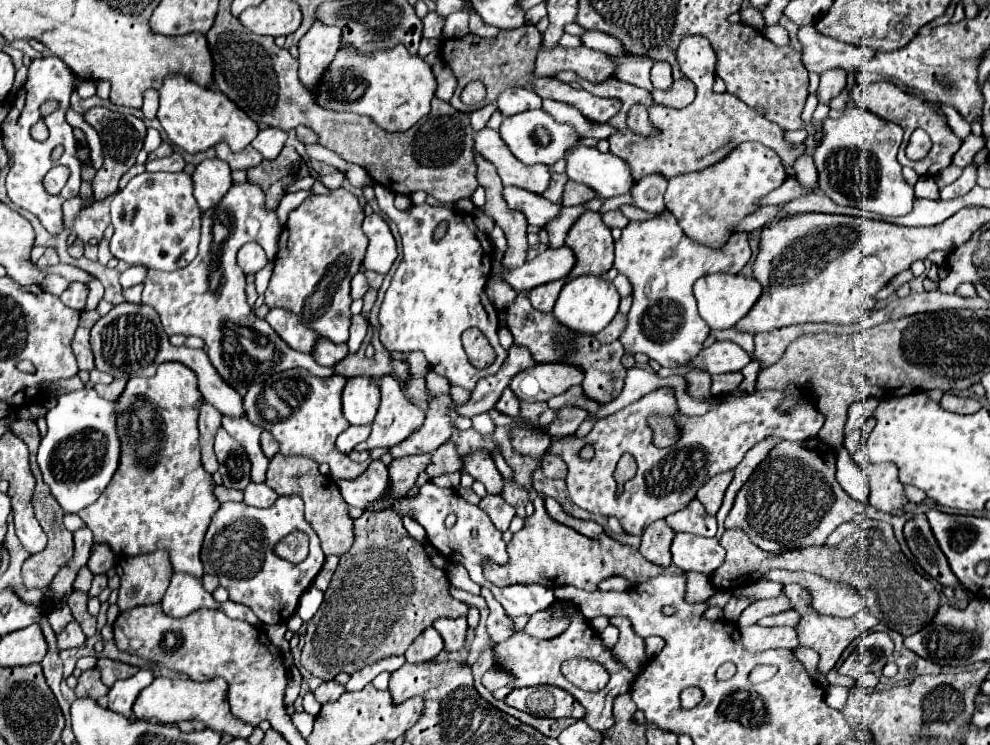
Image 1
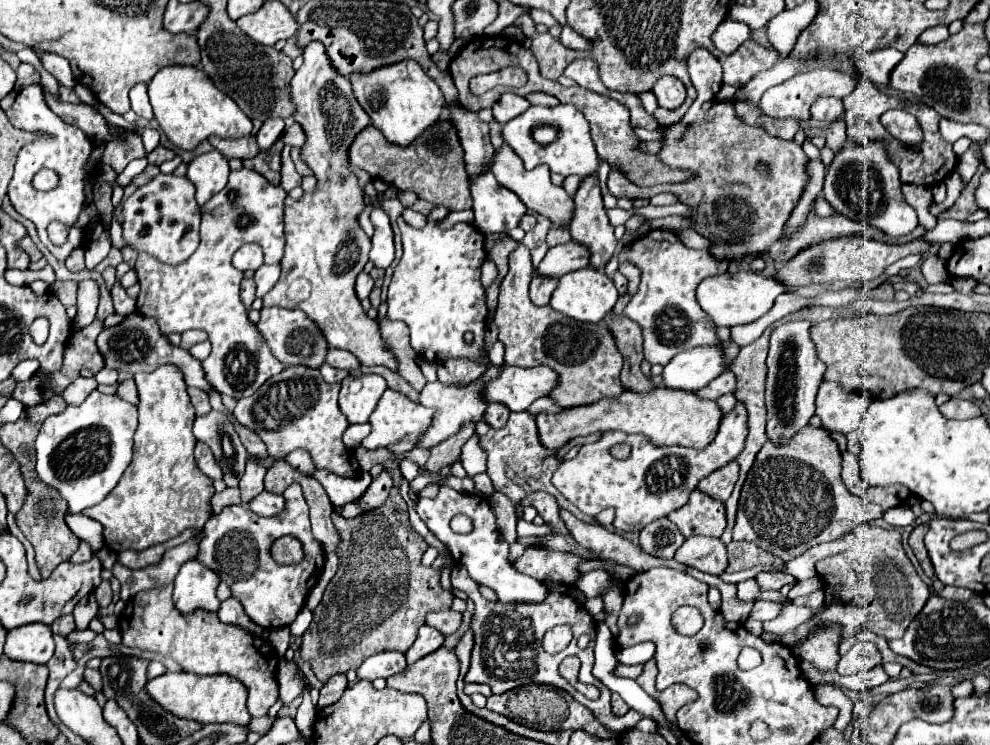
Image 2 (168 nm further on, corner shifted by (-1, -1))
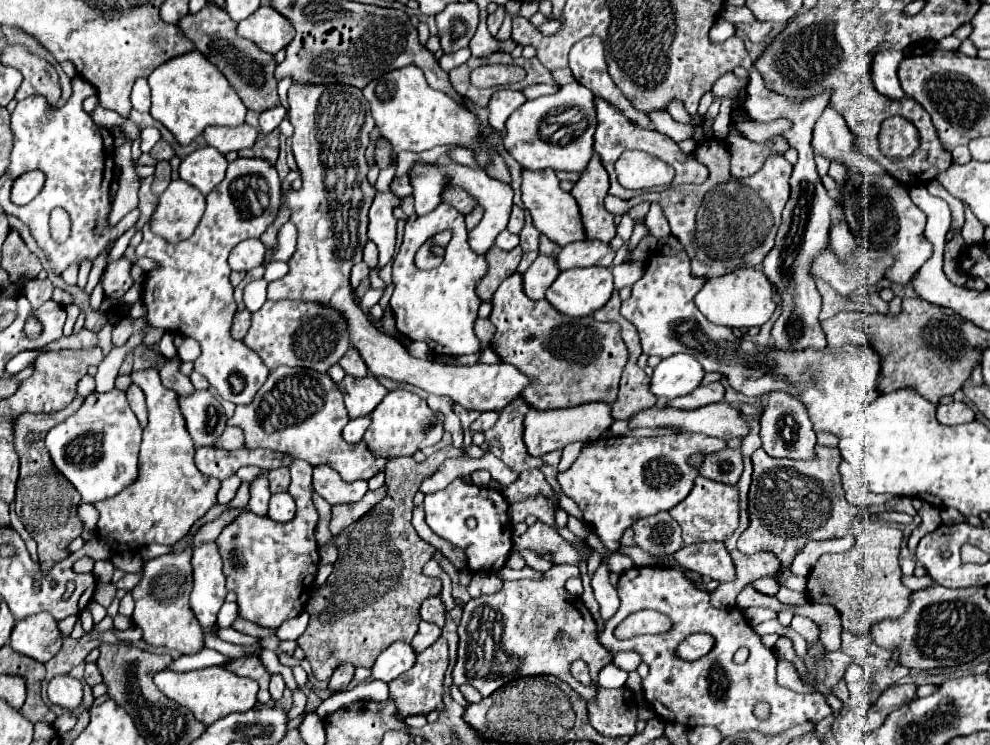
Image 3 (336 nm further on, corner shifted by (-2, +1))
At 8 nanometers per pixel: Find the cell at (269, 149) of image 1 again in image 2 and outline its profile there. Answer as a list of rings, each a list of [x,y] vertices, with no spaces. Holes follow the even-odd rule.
[[[282,118],[266,120],[264,126],[260,128],[260,132],[256,134],[256,142],[258,142],[260,150],[270,150],[272,144],[282,136],[282,132],[284,132],[284,120]]]

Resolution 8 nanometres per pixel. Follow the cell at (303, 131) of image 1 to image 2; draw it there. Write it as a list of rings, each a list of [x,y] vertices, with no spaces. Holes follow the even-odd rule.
[[[298,122],[290,124],[290,126],[284,130],[284,134],[282,134],[282,142],[284,142],[284,144],[290,144],[290,146],[296,146],[296,148],[302,148],[304,142],[306,142],[306,134],[304,134],[302,126],[300,126]]]

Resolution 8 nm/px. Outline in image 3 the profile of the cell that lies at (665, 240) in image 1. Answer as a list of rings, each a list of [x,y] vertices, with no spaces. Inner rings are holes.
[[[653,254],[647,262],[645,276],[633,286],[631,298],[621,304],[621,316],[629,320],[641,338],[643,352],[647,356],[659,356],[669,358],[671,354],[685,352],[693,356],[705,372],[719,372],[727,378],[729,386],[749,398],[763,398],[769,392],[787,392],[801,400],[805,408],[809,410],[809,418],[815,424],[815,432],[829,432],[837,438],[851,436],[853,428],[859,420],[859,416],[871,406],[871,402],[879,396],[877,390],[877,376],[881,370],[881,356],[875,354],[873,346],[863,344],[843,344],[839,348],[807,348],[807,350],[779,350],[773,346],[757,346],[753,342],[747,342],[743,338],[735,338],[731,328],[715,326],[713,322],[707,322],[707,318],[699,312],[693,298],[701,290],[703,280],[691,276],[691,266],[687,254],[677,254],[675,258],[663,258],[661,254]]]

